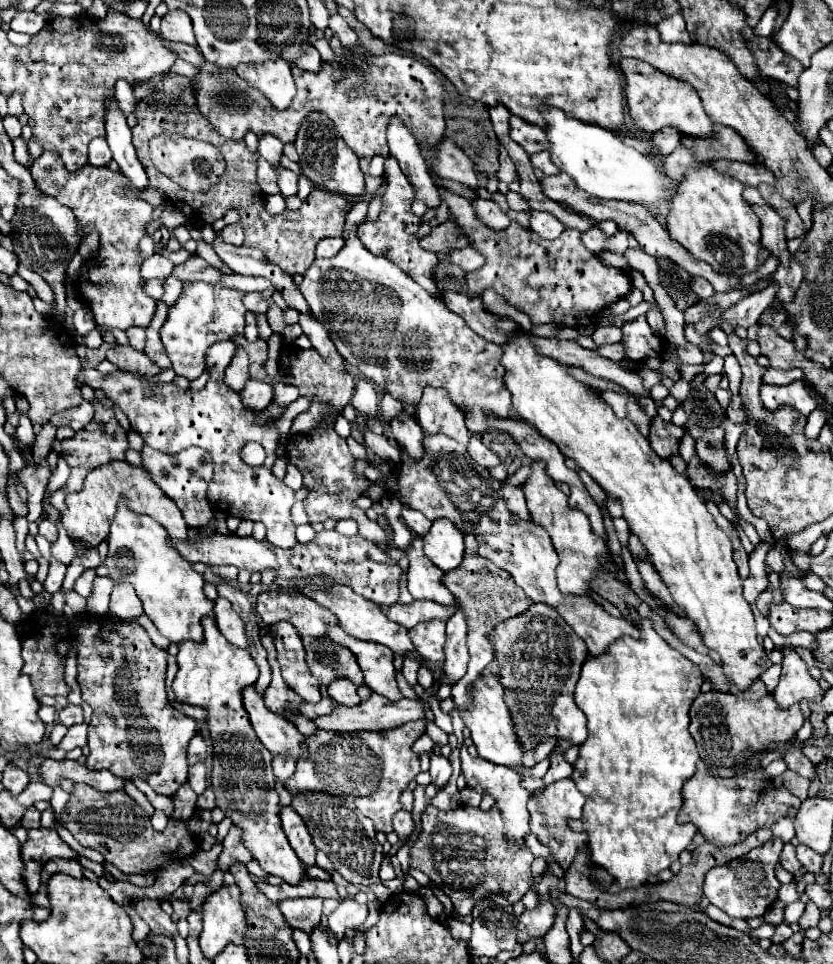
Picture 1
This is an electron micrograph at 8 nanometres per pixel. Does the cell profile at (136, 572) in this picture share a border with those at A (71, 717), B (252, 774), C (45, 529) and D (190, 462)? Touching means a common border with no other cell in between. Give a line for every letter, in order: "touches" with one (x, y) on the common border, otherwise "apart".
A: apart
B: touches (203, 632)
C: apart
D: apart

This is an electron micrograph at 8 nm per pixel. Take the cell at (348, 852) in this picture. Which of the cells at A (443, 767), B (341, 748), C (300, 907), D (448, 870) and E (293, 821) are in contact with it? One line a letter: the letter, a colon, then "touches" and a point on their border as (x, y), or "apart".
A: apart
B: touches (343, 801)
C: apart
D: apart
E: touches (305, 825)

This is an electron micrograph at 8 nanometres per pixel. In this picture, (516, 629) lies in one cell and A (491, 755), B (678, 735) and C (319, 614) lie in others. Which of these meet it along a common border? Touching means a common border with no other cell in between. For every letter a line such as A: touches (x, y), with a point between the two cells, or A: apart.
A: touches (510, 713)
B: touches (578, 706)
C: apart

